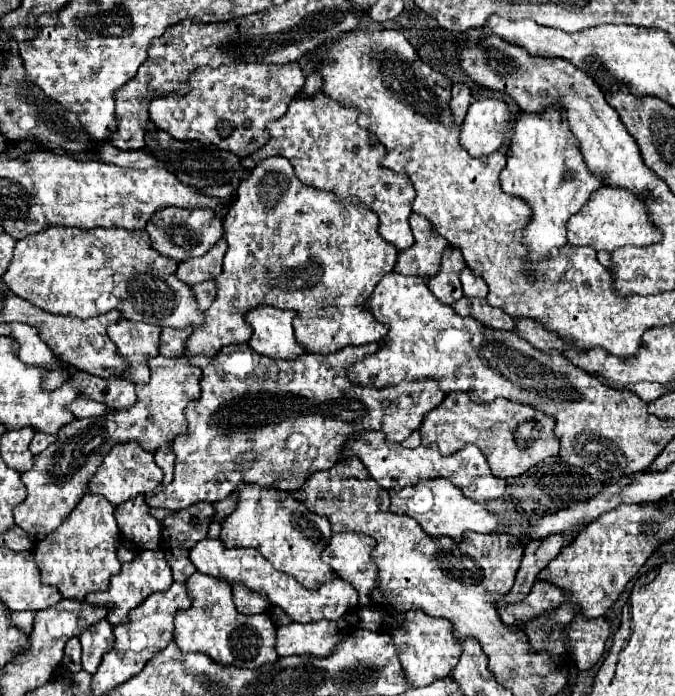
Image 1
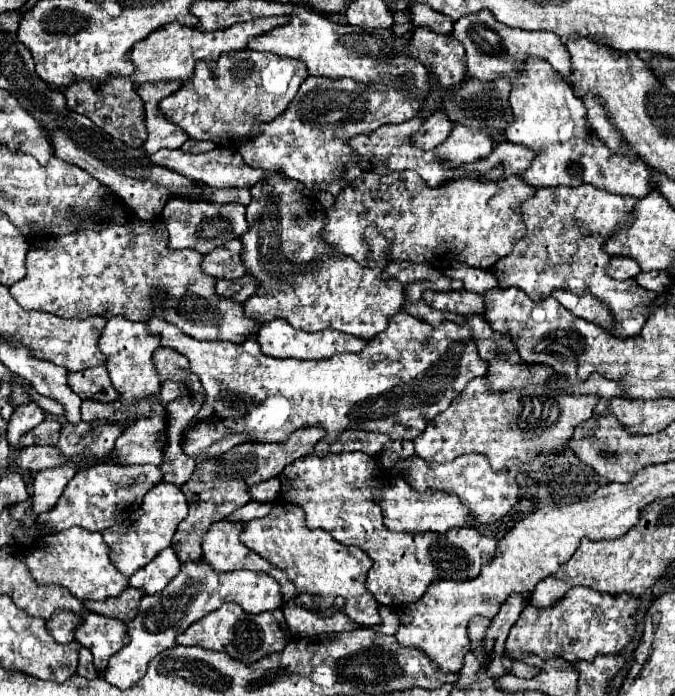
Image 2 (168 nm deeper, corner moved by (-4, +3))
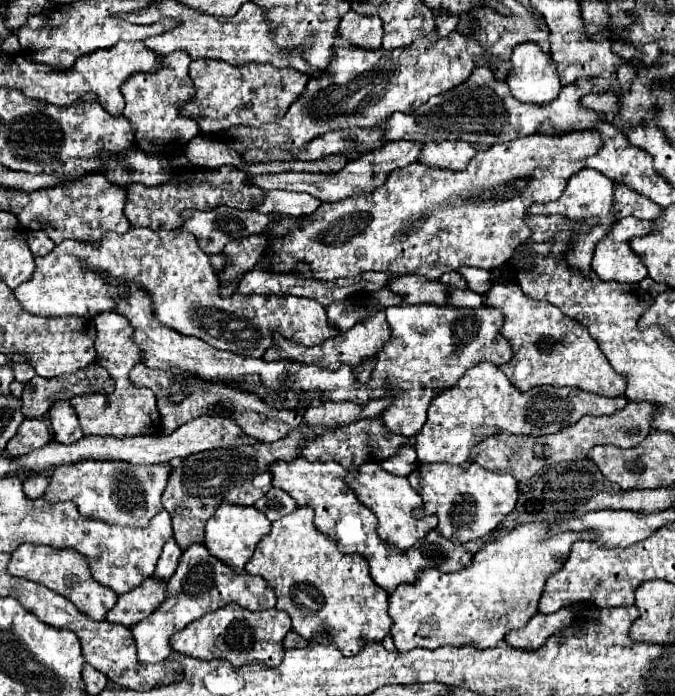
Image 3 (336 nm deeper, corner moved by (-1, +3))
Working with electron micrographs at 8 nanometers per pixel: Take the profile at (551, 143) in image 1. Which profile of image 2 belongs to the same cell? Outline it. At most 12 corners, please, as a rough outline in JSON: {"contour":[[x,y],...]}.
{"contour":[[548,62],[510,92],[510,144],[536,152],[528,186],[592,184],[640,198],[640,160],[612,154]]}

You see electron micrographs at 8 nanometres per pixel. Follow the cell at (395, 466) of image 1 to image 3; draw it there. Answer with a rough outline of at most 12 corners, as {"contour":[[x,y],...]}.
{"contour":[[475,462],[421,466],[414,517],[467,544],[517,502],[517,480]]}

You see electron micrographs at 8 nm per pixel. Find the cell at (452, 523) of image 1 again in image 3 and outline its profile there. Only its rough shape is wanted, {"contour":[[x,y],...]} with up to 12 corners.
{"contour":[[375,462],[345,484],[377,516],[377,534],[407,550],[437,526],[413,518],[421,498]]}

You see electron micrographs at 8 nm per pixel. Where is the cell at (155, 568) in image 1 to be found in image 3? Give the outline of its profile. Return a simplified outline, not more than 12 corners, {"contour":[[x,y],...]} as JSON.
{"contour":[[175,538],[165,544],[155,578],[169,580],[181,558]]}

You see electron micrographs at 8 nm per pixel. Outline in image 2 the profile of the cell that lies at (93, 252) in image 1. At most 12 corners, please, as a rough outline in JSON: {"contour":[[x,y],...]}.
{"contour":[[156,218],[32,246],[10,294],[244,342],[202,254]]}

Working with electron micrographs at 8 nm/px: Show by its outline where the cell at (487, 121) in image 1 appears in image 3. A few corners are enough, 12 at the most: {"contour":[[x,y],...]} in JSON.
{"contour":[[469,142],[423,144],[417,162],[465,170],[475,148]]}

